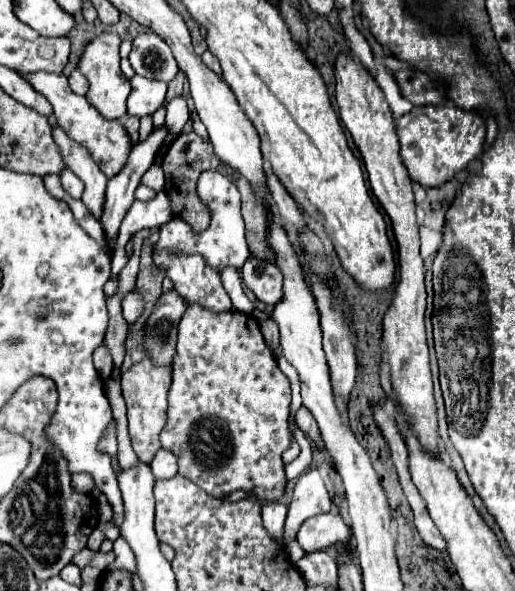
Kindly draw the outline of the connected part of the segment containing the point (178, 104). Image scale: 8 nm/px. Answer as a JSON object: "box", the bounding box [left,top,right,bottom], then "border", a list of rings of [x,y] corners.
{"box":[161,96,191,154],"border":[[[183,96],[171,98],[171,102],[169,102],[165,108],[167,108],[167,120],[165,120],[165,124],[167,124],[169,134],[167,134],[167,138],[165,138],[163,146],[161,146],[161,154],[167,150],[169,142],[175,140],[175,138],[181,134],[183,124],[185,124],[185,122],[189,120],[189,116],[191,116],[191,114],[189,114],[189,108],[187,108],[187,102],[185,102]]]}

